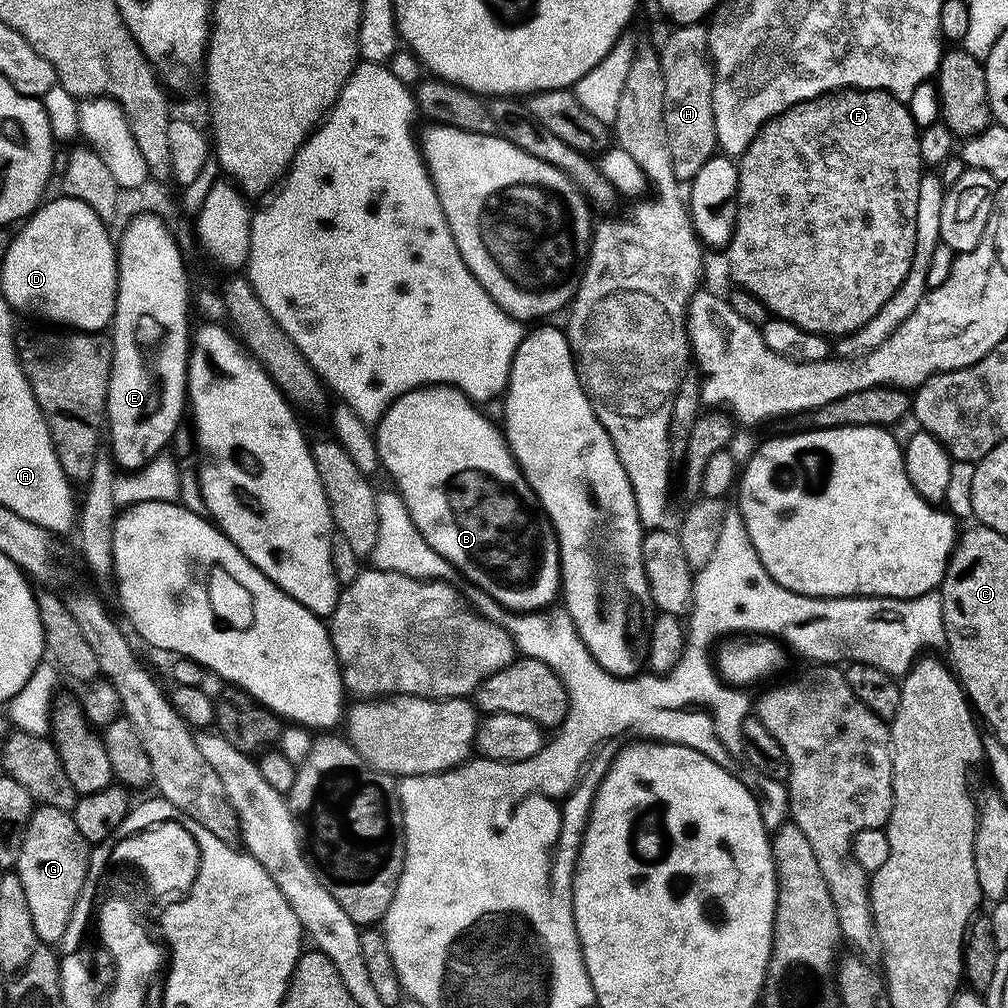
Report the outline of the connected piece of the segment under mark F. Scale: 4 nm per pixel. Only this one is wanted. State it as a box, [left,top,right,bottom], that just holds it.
[726,92,926,338]

